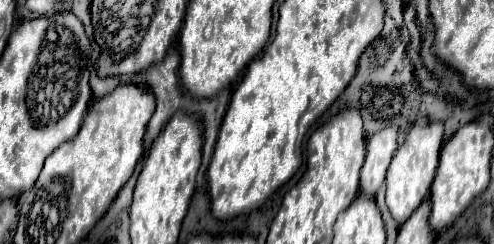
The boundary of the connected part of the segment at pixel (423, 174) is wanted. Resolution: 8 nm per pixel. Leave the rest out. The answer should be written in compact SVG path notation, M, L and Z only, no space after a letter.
M418 119L390 163L388 177L386 177L386 205L398 225L406 223L408 217L414 213L414 209L428 197L436 167L438 167L438 155L442 147L442 129L444 129L444 123L440 121L426 123L426 119Z

